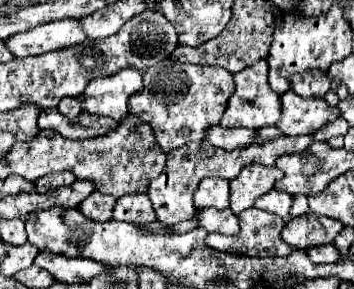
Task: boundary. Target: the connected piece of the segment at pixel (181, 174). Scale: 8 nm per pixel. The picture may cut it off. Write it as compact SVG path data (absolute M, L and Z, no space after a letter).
M299 135L299 137L281 137L275 141L269 141L265 145L249 145L245 149L235 149L235 151L223 151L219 147L211 147L211 143L201 141L201 143L187 143L175 151L167 153L167 163L163 169L163 175L151 181L149 187L149 197L153 203L153 209L157 213L157 219L163 225L175 225L179 221L185 221L193 215L195 205L193 205L193 193L199 185L201 179L205 177L223 177L223 179L235 179L239 171L249 165L249 163L261 163L261 165L275 165L275 159L285 155L285 153L301 153L305 151L313 139L309 135Z

